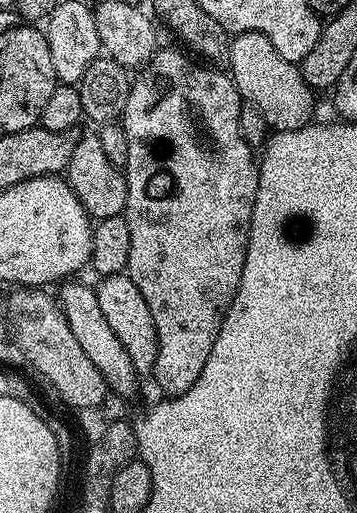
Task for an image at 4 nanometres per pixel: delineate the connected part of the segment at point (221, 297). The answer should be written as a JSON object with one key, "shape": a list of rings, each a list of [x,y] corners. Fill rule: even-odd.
{"shape":[[[159,48],[148,64],[130,82],[130,94],[124,103],[124,111],[120,118],[120,124],[128,135],[128,163],[124,166],[126,175],[126,212],[124,214],[128,223],[128,263],[126,273],[136,283],[140,295],[144,295],[144,303],[148,303],[148,311],[152,311],[152,323],[156,329],[158,350],[156,351],[156,363],[152,370],[152,378],[163,389],[167,398],[179,397],[196,379],[200,379],[200,371],[204,371],[204,363],[208,363],[208,355],[212,355],[212,343],[216,343],[216,335],[220,335],[222,320],[226,317],[228,307],[240,287],[240,275],[244,271],[244,259],[248,251],[248,239],[250,238],[250,224],[252,223],[252,211],[256,203],[256,191],[258,190],[258,161],[255,150],[246,142],[244,135],[240,135],[240,111],[243,107],[242,96],[238,94],[234,81],[229,72],[218,67],[206,67],[201,69],[193,65],[181,48]]]}

